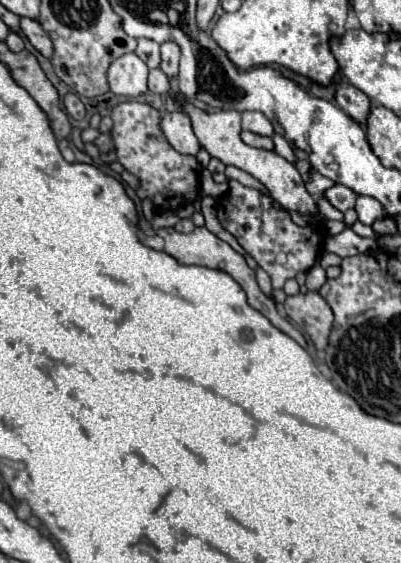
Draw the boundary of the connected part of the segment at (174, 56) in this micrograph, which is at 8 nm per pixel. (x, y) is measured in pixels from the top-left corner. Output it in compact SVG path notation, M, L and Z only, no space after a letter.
M167 42L161 46L161 70L171 82L175 82L177 72L179 72L179 46L177 44Z

